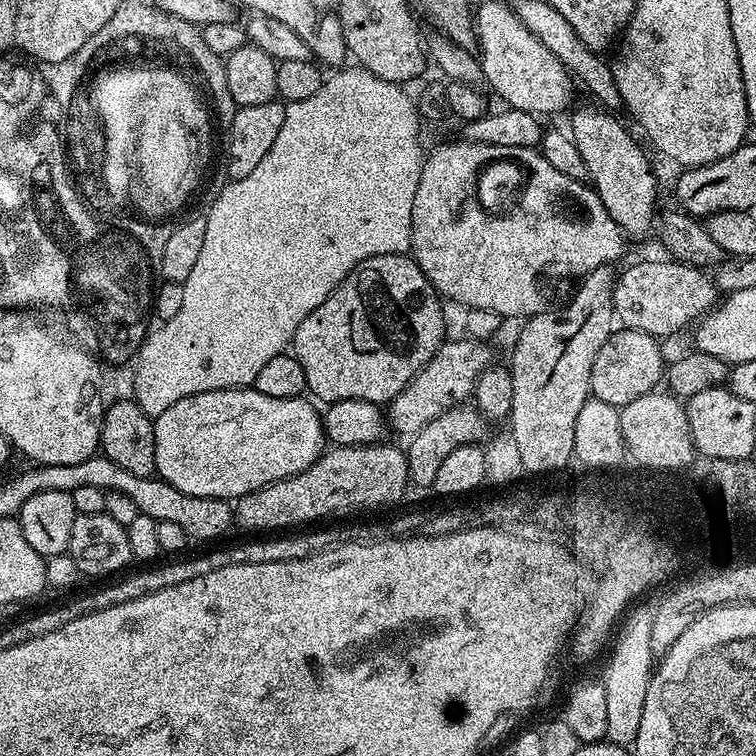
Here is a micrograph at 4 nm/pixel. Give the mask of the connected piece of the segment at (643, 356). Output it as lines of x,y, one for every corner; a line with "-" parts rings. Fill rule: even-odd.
616,330
609,336
606,346
598,350
598,358
594,358
592,371
591,395
602,402
610,402
623,406
634,402
634,398
642,398
642,394
653,391
656,384
665,379
666,359
660,349
661,341
645,332

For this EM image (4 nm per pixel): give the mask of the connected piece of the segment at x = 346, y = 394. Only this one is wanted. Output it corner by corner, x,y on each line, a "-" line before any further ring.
395,252
394,254
371,256
363,260
332,291
330,298
326,298
326,302
322,302
322,306
318,306
310,314
306,314
306,318
302,318
302,326
298,326
298,330
294,334
290,352
302,366
302,374
306,374
307,391
309,393
313,392
311,395
317,401
324,400
323,403
325,405
330,405
339,400
365,400
371,404
384,406
392,401
424,369
426,362
430,362
430,358
434,358
434,354
440,349
445,339
442,300
436,291
436,287
428,281
426,274
416,265
415,259
411,255

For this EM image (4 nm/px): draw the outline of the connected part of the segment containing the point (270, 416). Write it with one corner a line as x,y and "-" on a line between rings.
255,386
210,390
182,398
182,402
166,406
152,425
156,475
182,490
182,494
232,502
268,484
305,472
326,448
322,412
315,406
304,396
270,398
270,394
262,394

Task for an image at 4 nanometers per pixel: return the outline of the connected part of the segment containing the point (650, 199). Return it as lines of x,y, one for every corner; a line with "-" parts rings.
577,107
571,113
570,127
572,140
578,146
578,154
582,154
582,162
586,162
588,180
598,198
602,198
602,206
606,206
610,218
614,218
621,233
644,236
650,232
650,225
658,212
656,176
652,173
652,164
647,154
640,149
639,142
612,117
615,115
609,114
603,107
591,107

